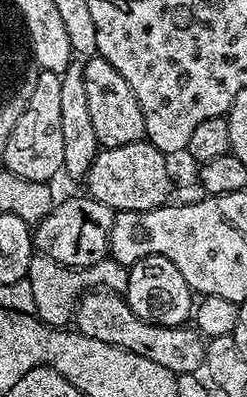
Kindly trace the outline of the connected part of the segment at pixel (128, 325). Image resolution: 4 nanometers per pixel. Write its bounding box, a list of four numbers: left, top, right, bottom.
[72,291,207,374]

